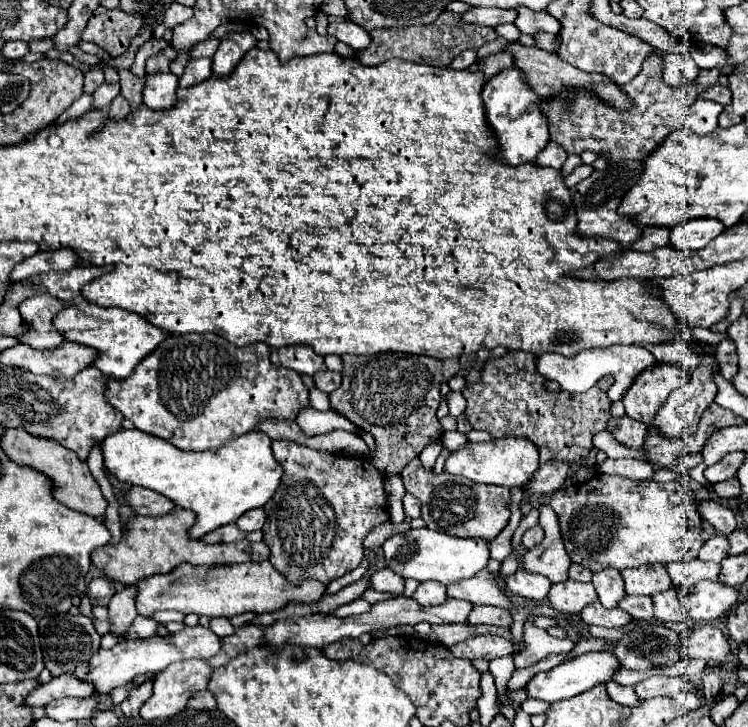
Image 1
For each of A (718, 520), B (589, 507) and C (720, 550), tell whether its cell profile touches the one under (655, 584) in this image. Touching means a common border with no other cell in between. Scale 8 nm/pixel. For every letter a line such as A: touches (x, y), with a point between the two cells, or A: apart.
A: apart
B: touches (643, 565)
C: apart

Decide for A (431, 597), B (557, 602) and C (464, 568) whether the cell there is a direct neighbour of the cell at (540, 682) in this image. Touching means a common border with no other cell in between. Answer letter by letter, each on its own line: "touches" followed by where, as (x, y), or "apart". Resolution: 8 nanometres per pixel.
A: apart
B: apart
C: apart

